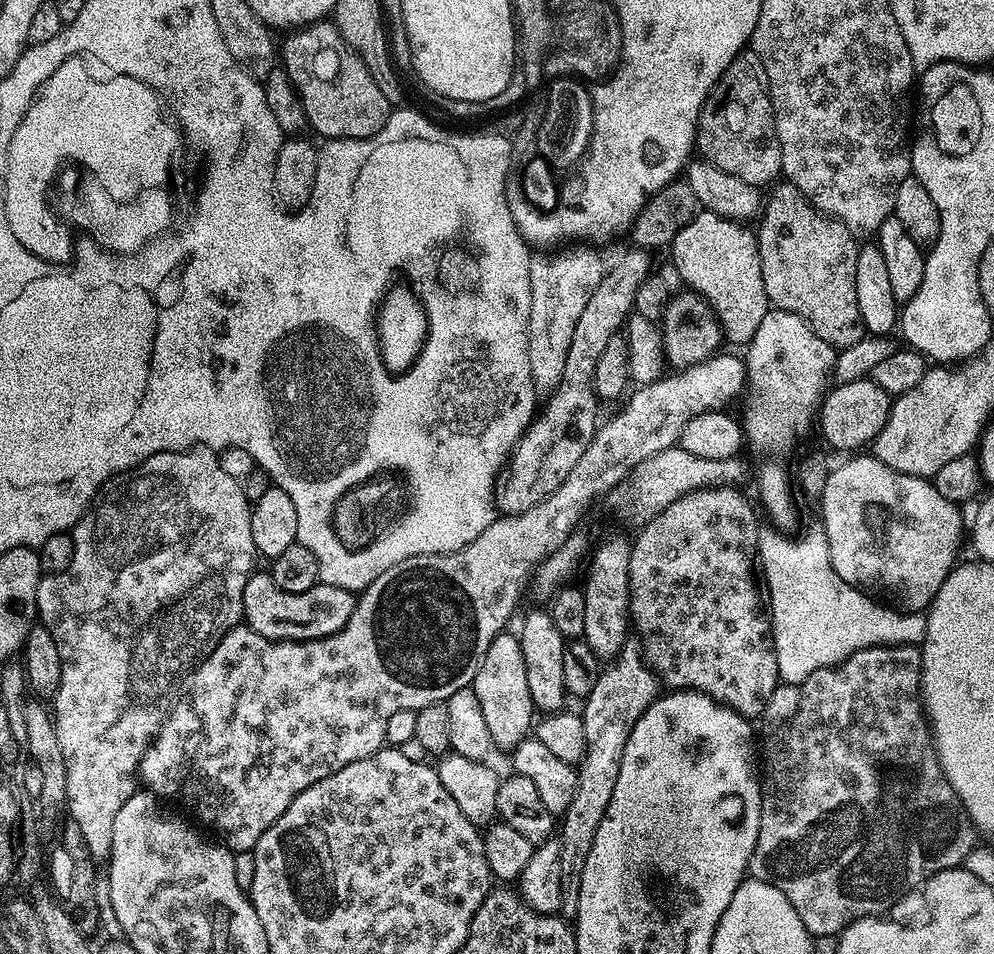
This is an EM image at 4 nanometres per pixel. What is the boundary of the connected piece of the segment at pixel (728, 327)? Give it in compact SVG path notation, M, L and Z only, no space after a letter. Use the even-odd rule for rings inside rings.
M707 210L697 211L694 219L677 234L671 242L670 263L675 266L681 281L691 291L697 292L714 310L720 323L720 330L725 341L746 346L758 334L758 326L762 326L762 318L770 311L766 286L762 286L762 266L760 251L756 245L756 232L751 227L735 220L727 220Z

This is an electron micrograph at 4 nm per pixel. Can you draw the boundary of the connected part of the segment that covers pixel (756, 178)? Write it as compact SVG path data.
M751 50L742 51L736 55L734 62L730 62L730 66L726 66L722 78L713 86L700 111L695 147L707 163L718 166L718 170L726 170L726 174L734 174L734 178L742 178L742 182L757 186L771 185L781 175L782 154L772 113L772 99L768 93L766 66L762 66L762 58L758 58L758 54Z

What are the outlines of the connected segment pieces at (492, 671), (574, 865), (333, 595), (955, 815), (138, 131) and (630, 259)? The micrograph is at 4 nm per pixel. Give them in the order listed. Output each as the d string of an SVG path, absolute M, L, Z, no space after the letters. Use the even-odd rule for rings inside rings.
M515 631L499 632L494 642L490 642L478 666L478 674L473 678L470 686L474 694L478 694L478 703L482 706L482 716L493 747L507 752L516 749L527 739L533 727L534 707L530 698L529 683L526 682L526 665L522 656L520 638Z
M629 642L625 644L619 656L601 671L598 682L594 682L594 690L590 690L590 694L583 701L586 750L578 765L573 801L559 821L560 903L565 909L572 910L576 907L582 866L586 866L590 846L594 846L598 822L602 822L606 806L610 806L610 794L614 794L614 785L618 783L618 770L622 754L626 750L626 742L638 718L642 718L647 708L658 699L656 688L658 689L658 681L655 673L644 663L641 649L635 643Z
M257 571L246 582L246 590L242 594L243 619L247 627L267 640L321 640L346 626L356 608L356 601L357 597L346 589L321 582L310 590L302 590L302 594L290 594L286 590L278 590L267 571Z
M899 644L898 646L878 646L877 648L867 648L866 650L858 650L850 658L846 658L842 663L830 668L822 670L814 670L814 674L810 674L810 678L806 678L800 684L781 683L774 690L774 694L770 694L770 702L766 702L764 707L764 715L758 720L758 744L764 747L764 768L762 764L762 779L760 780L760 825L758 826L758 842L754 842L754 850L750 854L750 862L748 863L748 872L751 879L761 880L770 886L774 886L778 890L782 890L782 894L786 894L786 898L790 898L790 906L794 906L794 910L798 910L798 918L802 918L802 926L806 926L806 930L814 937L839 937L848 925L856 920L865 920L868 916L877 918L883 917L911 888L919 889L925 880L930 879L934 874L944 872L948 868L958 868L963 865L964 860L972 853L972 849L977 847L978 833L972 826L971 820L964 812L962 802L958 798L958 794L950 786L950 782L946 778L946 774L940 765L940 759L936 753L936 746L932 742L932 730L928 722L927 715L922 703L922 693L920 691L920 648L915 644Z
M71 56L69 60L62 62L62 66L58 66L58 70L54 70L54 74L44 83L44 87L40 89L36 99L24 114L18 130L14 130L14 134L6 142L8 157L4 160L4 204L2 204L2 210L10 222L10 230L14 230L14 238L18 238L18 242L22 242L22 246L26 246L26 250L33 252L38 259L49 260L52 264L66 264L72 259L72 255L68 252L68 240L64 240L64 232L60 232L60 228L56 228L56 224L52 224L52 216L44 216L44 212L40 212L40 200L44 200L44 176L48 176L48 172L52 172L52 160L60 160L60 156L64 156L64 152L80 152L80 156L84 156L84 160L88 160L88 164L92 164L92 168L96 168L96 172L100 172L100 176L104 176L104 184L108 184L108 188L112 188L112 192L128 192L128 188L136 188L136 184L148 184L148 180L163 178L164 156L168 156L168 148L172 148L172 143L178 138L177 129L171 123L168 125L164 121L163 114L160 113L162 100L154 89L142 82L132 84L132 80L121 80L115 74L109 75L107 77L109 80L95 80L94 77L88 76L82 61L80 56Z
M633 247L632 252L628 252L616 265L609 267L605 271L602 282L598 282L598 287L594 289L594 294L586 301L586 306L582 309L582 314L578 317L578 326L574 326L574 338L570 338L570 354L566 354L566 370L562 370L562 382L547 397L548 402L543 403L539 414L529 424L528 429L524 431L519 442L512 450L511 457L506 465L506 477L508 481L499 485L496 494L497 509L505 516L517 516L519 512L530 510L530 506L538 506L538 502L545 500L574 470L578 463L578 458L582 458L582 450L590 446L592 435L595 434L598 427L596 420L596 404L598 397L596 389L592 387L594 382L594 370L598 366L598 358L602 358L602 350L606 350L606 345L610 338L616 336L621 329L625 327L629 316L633 315L636 307L636 295L638 286L646 282L646 278L653 275L654 264L647 251L643 248Z

